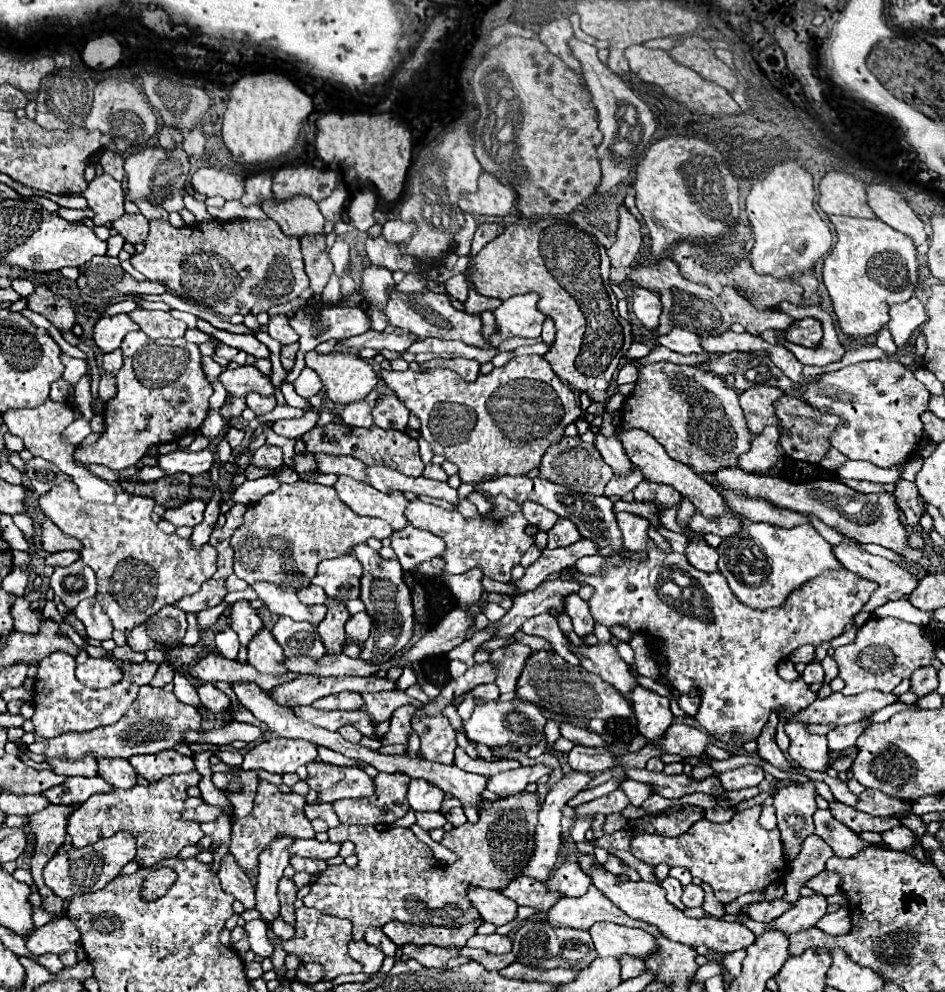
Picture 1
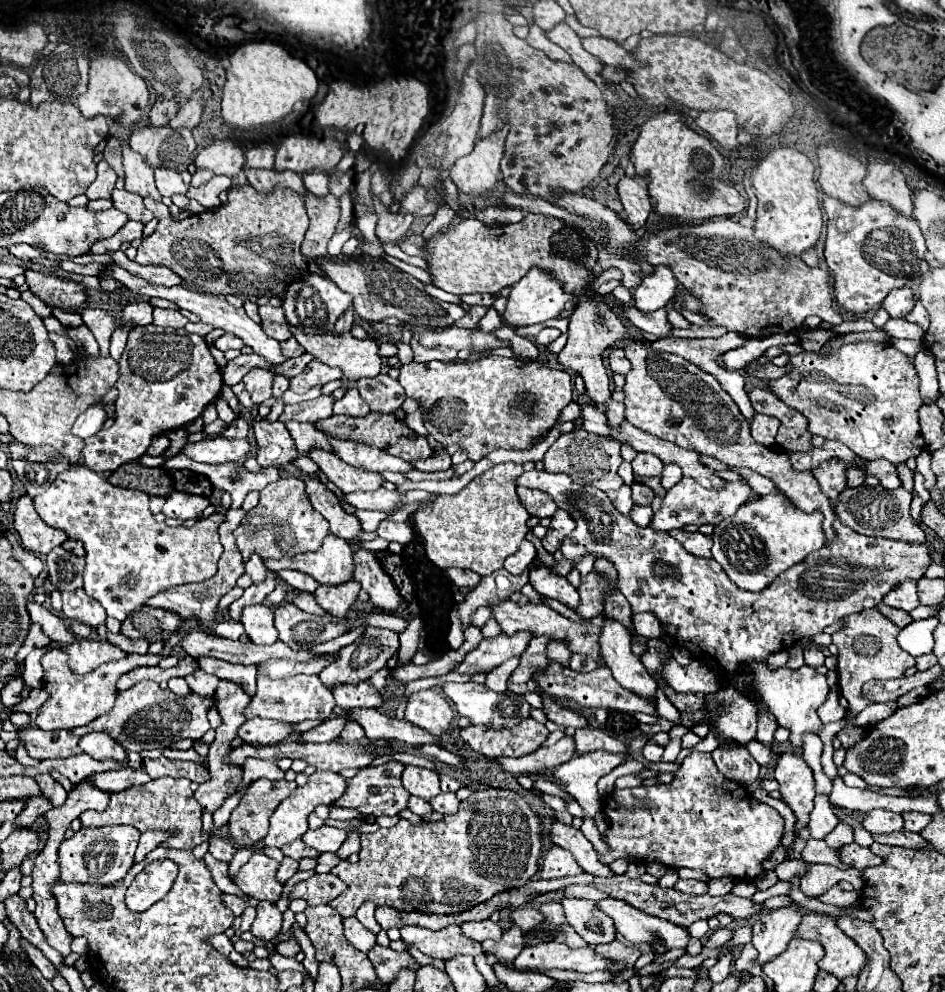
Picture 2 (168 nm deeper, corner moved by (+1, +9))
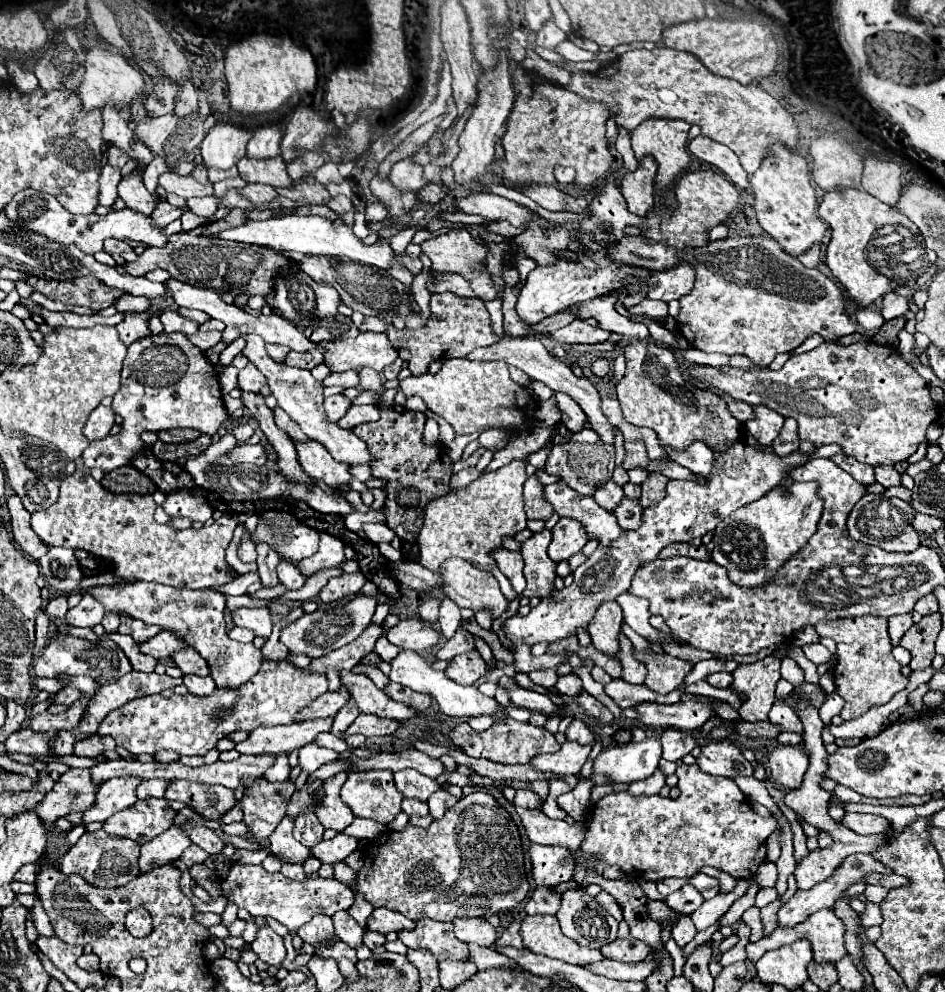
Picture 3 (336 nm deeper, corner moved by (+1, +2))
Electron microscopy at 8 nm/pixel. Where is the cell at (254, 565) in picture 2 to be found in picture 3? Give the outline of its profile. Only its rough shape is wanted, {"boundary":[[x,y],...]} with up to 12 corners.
{"boundary":[[246,539],[238,547],[238,557],[244,563],[256,563],[256,545]]}

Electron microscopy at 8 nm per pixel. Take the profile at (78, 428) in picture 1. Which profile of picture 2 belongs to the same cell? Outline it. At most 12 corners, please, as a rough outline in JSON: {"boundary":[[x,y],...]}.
{"boundary":[[96,404],[76,418],[72,432],[94,436],[106,422],[104,404]]}

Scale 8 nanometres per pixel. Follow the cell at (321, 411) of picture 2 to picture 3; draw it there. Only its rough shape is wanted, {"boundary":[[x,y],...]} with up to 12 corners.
{"boundary":[[342,395],[324,399],[328,421],[338,421],[350,407]]}

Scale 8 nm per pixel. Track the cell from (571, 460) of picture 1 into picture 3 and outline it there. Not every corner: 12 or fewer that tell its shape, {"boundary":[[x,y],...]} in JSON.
{"boundary":[[592,429],[552,447],[544,471],[580,495],[612,479],[614,447]]}

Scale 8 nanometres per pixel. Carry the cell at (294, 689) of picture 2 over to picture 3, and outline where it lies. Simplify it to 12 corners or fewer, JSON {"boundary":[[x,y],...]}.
{"boundary":[[264,661],[238,691],[132,699],[98,735],[134,755],[204,755],[296,723],[326,675]]}

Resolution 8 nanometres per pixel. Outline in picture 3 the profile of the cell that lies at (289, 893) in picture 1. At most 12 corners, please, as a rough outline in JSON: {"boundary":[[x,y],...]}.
{"boundary":[[286,863],[280,871],[294,881],[304,881],[302,865]]}

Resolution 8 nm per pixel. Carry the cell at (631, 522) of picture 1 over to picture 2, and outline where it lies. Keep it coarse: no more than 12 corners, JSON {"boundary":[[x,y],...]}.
{"boundary":[[630,486],[608,492],[612,504],[622,514],[634,506]]}

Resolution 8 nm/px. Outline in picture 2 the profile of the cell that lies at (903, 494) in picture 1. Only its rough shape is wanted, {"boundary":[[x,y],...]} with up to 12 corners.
{"boundary":[[886,460],[856,464],[868,476],[876,476],[886,490],[900,486],[894,464]]}

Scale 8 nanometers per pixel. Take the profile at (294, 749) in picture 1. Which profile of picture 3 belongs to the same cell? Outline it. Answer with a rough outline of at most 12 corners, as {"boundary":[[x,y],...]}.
{"boundary":[[358,715],[342,733],[366,737],[388,735],[398,723],[376,715]]}

